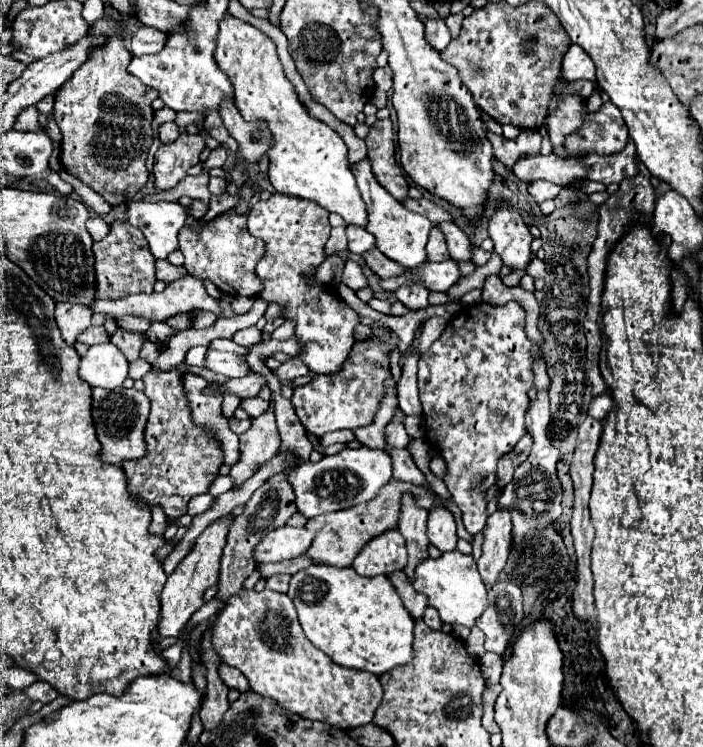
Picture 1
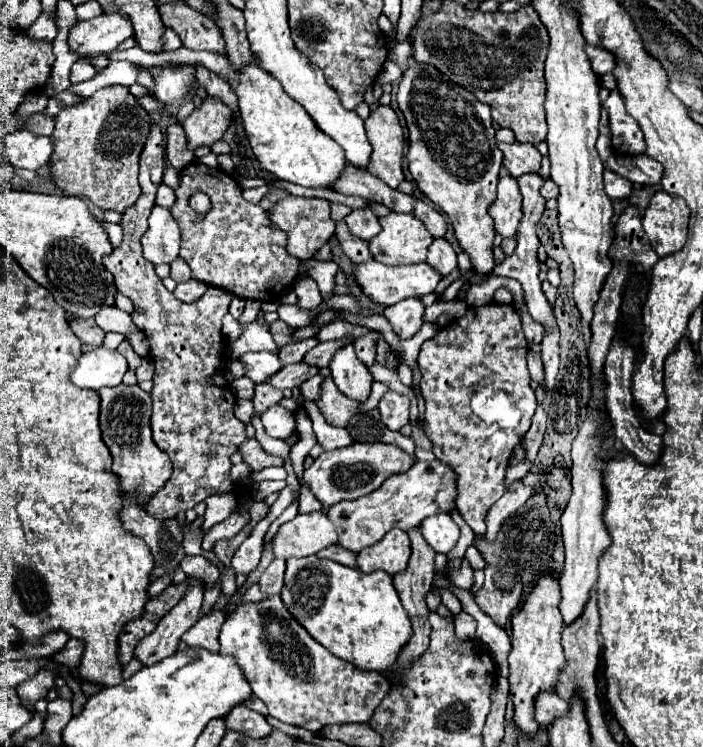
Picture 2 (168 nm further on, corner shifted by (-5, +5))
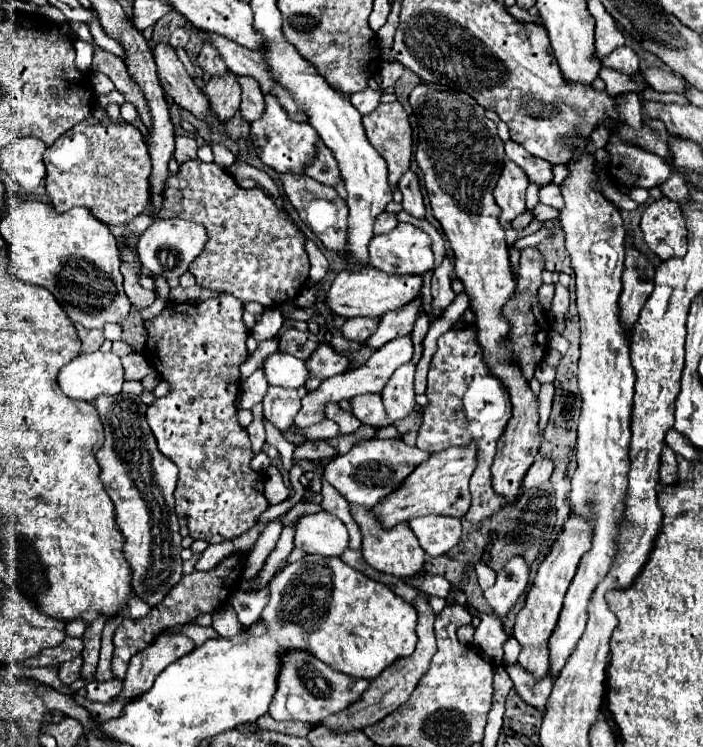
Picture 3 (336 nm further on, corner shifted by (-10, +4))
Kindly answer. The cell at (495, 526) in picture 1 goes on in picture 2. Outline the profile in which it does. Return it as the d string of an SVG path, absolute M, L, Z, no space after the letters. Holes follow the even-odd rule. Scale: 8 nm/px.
M516 480L510 484L510 488L506 490L506 494L490 508L488 516L486 516L486 526L488 526L488 532L486 532L486 538L492 542L502 526L502 522L514 514L530 496L534 494L534 488L532 486L526 486L522 480Z

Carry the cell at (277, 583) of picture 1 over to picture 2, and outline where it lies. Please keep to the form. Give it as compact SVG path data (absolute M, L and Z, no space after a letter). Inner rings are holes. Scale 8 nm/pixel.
M274 558L272 564L264 570L264 574L260 576L260 582L258 582L258 586L260 586L260 590L262 590L264 594L274 596L274 594L280 592L282 584L284 584L284 568L286 568L284 560Z

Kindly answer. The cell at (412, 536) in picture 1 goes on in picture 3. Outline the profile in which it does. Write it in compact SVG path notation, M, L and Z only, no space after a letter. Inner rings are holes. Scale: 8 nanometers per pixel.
M419 591L419 597L415 597L413 607L417 609L417 627L415 627L415 631L417 631L417 637L419 637L413 655L397 659L391 667L387 667L379 677L375 677L375 679L371 681L371 687L363 693L363 697L361 697L355 705L351 705L351 707L345 709L343 713L337 713L337 715L329 717L329 719L323 721L321 725L329 727L329 729L335 729L335 731L341 731L341 729L343 729L343 731L347 731L347 729L365 729L367 725L373 725L373 723L381 721L383 717L387 717L389 713L393 713L397 707L401 707L401 705L407 701L407 697L411 697L413 689L417 687L417 683L421 681L421 677L427 673L427 667L431 665L433 653L437 651L435 633L433 633L435 613L433 613L433 609L431 609L431 605L429 605L427 593Z

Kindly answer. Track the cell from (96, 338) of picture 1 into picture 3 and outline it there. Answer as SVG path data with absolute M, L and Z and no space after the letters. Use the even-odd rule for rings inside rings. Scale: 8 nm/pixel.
M75 325L77 333L79 333L79 339L83 341L83 347L81 347L81 353L91 353L91 351L97 351L105 337L103 337L103 331L101 329L85 329L83 325Z

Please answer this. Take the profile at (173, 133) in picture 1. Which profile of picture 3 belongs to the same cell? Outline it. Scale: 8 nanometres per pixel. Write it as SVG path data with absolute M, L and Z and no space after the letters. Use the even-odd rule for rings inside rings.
M181 135L175 139L175 153L173 157L177 159L177 163L185 163L185 161L191 161L191 159L197 159L197 143L193 137L187 137L187 135Z

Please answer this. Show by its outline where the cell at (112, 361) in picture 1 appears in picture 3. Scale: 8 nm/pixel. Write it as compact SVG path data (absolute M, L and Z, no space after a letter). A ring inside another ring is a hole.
M87 353L65 365L57 377L59 387L71 399L95 401L99 395L121 393L123 365L115 353Z

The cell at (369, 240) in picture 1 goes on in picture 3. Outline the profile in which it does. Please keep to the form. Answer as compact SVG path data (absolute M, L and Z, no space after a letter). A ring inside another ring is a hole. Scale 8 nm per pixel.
M381 213L381 215L375 219L373 231L375 231L375 235L381 235L381 233L391 231L395 225L397 225L397 219L395 219L393 213Z

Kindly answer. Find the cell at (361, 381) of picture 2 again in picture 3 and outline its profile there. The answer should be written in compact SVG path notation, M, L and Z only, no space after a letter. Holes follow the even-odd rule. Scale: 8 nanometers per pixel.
M379 393L357 395L357 397L351 397L349 401L351 401L351 407L353 407L353 415L355 415L361 423L379 425L379 427L387 427L387 425L389 425Z

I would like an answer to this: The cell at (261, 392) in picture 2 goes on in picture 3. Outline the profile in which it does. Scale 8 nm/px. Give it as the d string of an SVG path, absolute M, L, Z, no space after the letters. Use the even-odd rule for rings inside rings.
M271 465L265 471L265 497L269 505L277 505L289 497L289 489L283 483L283 475L277 465Z

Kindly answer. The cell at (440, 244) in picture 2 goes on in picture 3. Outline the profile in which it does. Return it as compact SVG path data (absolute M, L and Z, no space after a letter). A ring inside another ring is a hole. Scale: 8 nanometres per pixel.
M445 257L443 263L433 271L431 279L431 293L433 293L433 313L435 317L441 315L441 311L455 299L455 293L451 289L451 275L455 273L455 265L451 257Z

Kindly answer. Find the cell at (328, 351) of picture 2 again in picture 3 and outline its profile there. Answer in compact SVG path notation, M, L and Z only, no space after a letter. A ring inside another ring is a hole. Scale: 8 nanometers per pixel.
M355 317L355 319L345 321L345 325L341 327L341 333L349 341L363 343L377 329L377 325L379 325L379 319L375 317Z

